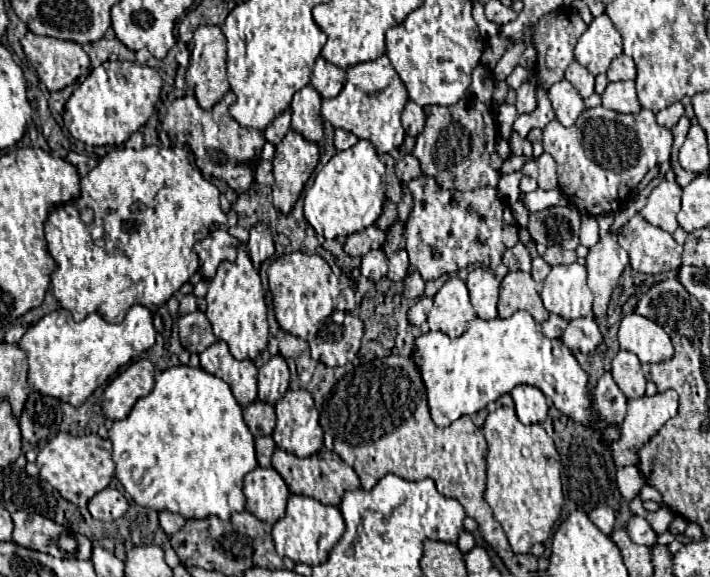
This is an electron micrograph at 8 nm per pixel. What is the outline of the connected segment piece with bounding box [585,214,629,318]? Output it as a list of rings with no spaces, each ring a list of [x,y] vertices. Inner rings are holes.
[[[613,214],[597,216],[601,228],[601,240],[587,254],[587,272],[589,272],[589,288],[595,296],[593,316],[603,318],[607,314],[607,306],[611,300],[611,292],[619,282],[621,272],[629,264],[627,252],[617,244],[617,238],[609,232],[613,224]]]

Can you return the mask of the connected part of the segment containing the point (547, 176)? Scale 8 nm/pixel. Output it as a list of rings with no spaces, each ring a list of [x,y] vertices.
[[[541,154],[537,158],[537,166],[539,166],[539,176],[537,176],[537,184],[541,190],[553,190],[557,188],[557,174],[555,174],[555,160],[551,158],[551,154]]]

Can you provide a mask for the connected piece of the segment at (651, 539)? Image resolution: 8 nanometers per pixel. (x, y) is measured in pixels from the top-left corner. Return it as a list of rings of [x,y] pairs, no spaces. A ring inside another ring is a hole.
[[[631,516],[627,522],[627,532],[629,538],[635,544],[643,544],[643,546],[653,546],[657,542],[657,534],[653,532],[653,528],[649,526],[649,522],[641,516]]]

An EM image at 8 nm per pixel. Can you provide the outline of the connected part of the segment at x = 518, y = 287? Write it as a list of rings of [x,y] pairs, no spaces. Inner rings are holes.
[[[509,272],[503,278],[497,308],[501,318],[507,318],[517,310],[527,310],[535,322],[545,322],[549,318],[537,292],[537,284],[529,272]]]

